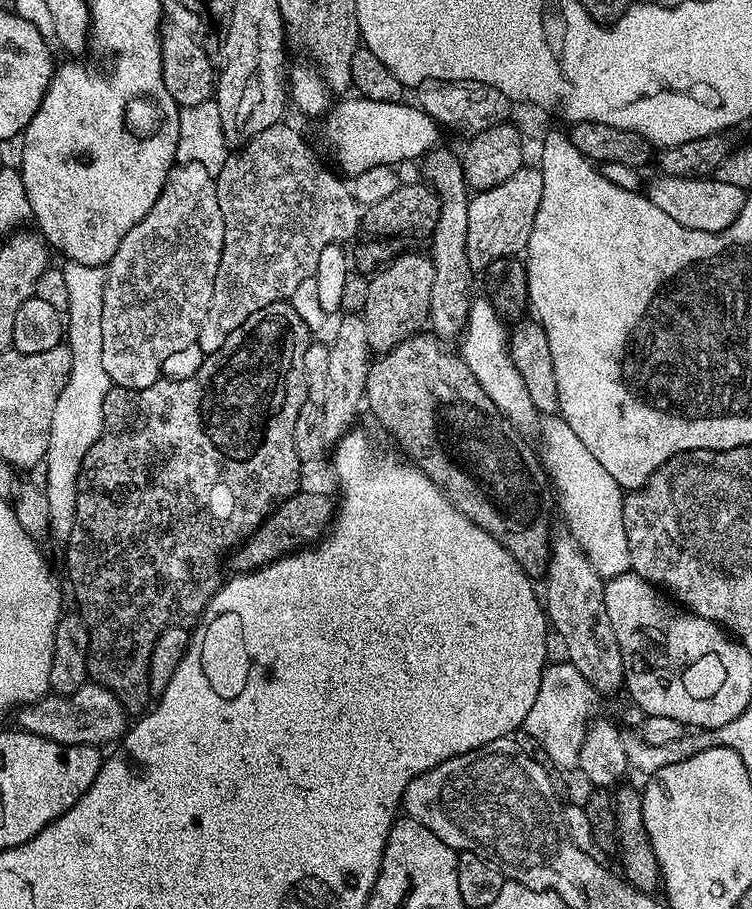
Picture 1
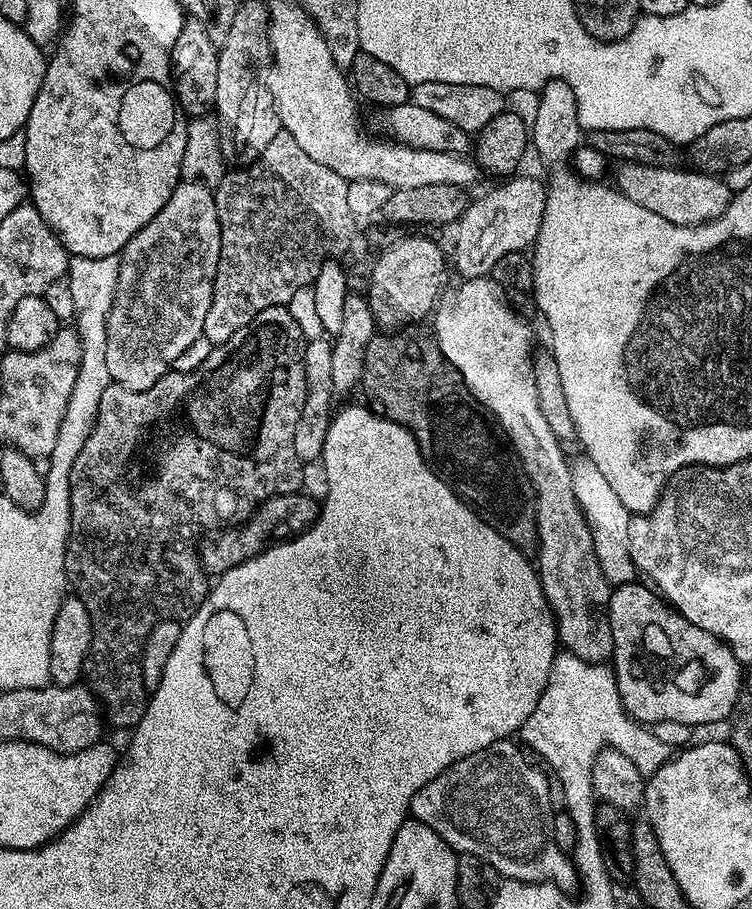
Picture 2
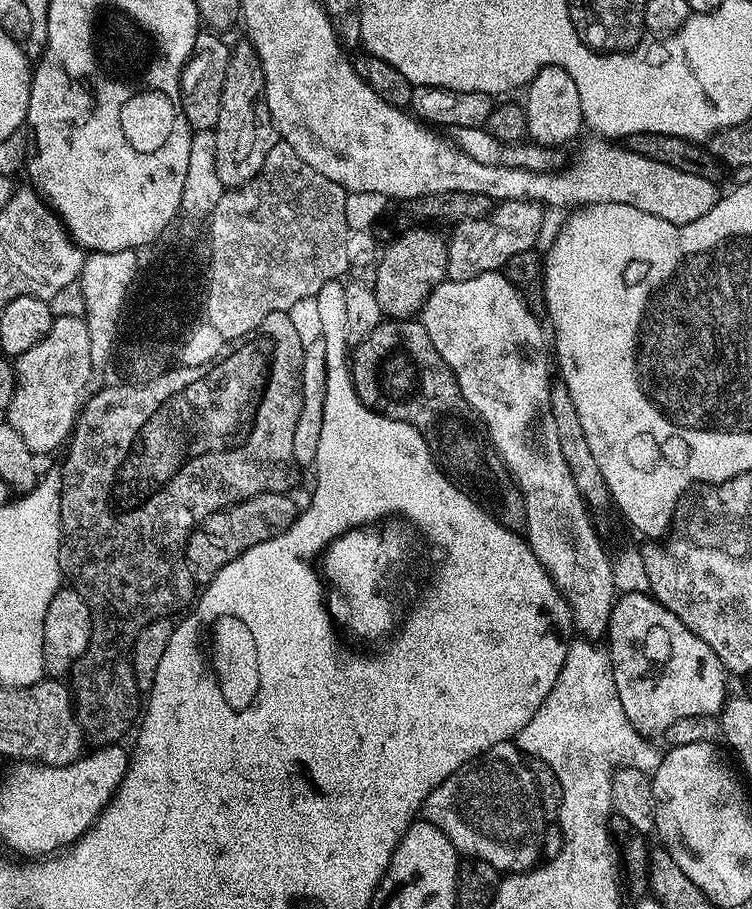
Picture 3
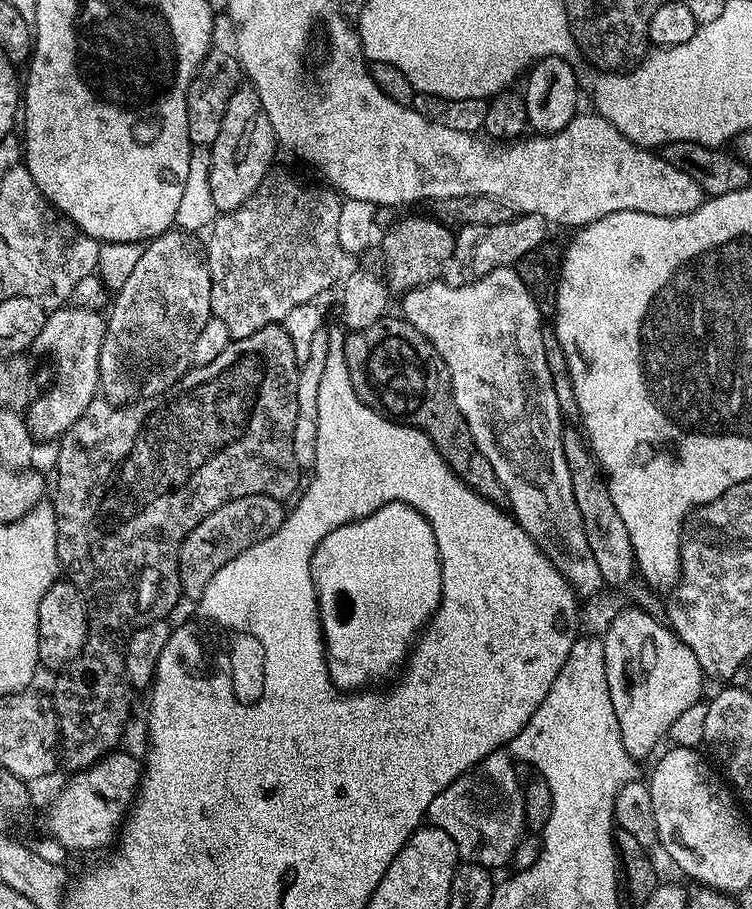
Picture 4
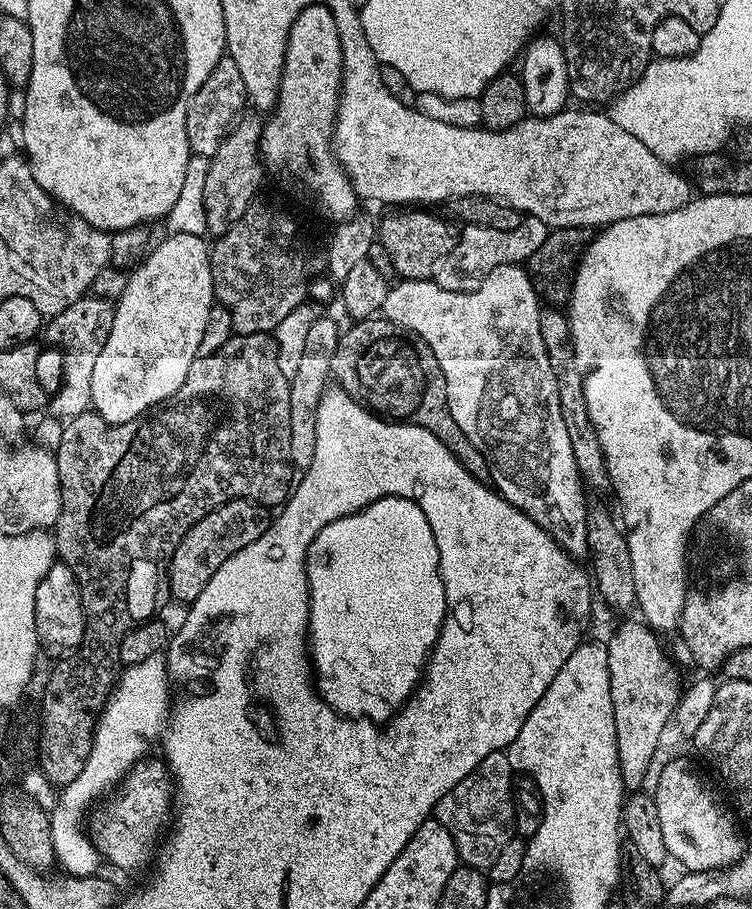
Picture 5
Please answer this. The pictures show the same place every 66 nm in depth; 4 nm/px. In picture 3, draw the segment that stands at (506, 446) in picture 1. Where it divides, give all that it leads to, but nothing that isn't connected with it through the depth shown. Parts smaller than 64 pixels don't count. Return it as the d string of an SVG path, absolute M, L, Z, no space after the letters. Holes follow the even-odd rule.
M419 319L381 320L364 340L351 349L350 359L353 386L364 405L391 420L401 420L414 426L422 434L429 455L440 471L461 492L471 496L502 526L523 529L522 494L500 457L474 423L472 407L465 402L450 366L434 349L430 334L426 333Z

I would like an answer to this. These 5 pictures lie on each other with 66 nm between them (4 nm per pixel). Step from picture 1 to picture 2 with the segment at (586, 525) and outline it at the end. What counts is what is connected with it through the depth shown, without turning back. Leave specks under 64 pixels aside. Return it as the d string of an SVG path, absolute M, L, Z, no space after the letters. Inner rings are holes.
M587 458L573 459L570 464L574 498L582 510L588 523L588 529L594 542L594 554L598 558L598 566L602 566L602 574L608 579L609 585L619 586L631 584L637 579L638 573L630 558L630 522L632 516L622 506L622 498L614 494L610 487L608 474L598 470L594 462Z

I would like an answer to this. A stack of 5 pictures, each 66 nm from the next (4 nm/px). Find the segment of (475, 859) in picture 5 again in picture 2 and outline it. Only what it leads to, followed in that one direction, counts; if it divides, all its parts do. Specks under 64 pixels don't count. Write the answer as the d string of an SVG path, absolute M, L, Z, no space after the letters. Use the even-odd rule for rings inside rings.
M511 739L499 740L490 746L486 746L486 750L478 750L478 754L470 754L466 758L462 758L458 762L454 762L454 766L450 766L442 774L438 774L438 778L434 778L430 782L426 782L426 786L422 786L422 790L418 790L418 794L412 799L411 815L418 822L422 822L426 826L430 826L430 830L434 830L434 834L438 834L438 838L442 838L449 844L452 851L465 856L477 856L486 862L490 862L490 866L494 866L494 870L500 872L501 877L510 880L521 880L522 882L530 882L531 884L556 884L559 888L572 890L572 887L577 887L578 873L576 865L568 856L559 848L561 845L555 839L548 840L548 832L550 836L550 820L548 824L548 815L552 812L552 792L548 789L549 777L539 772L540 768L537 765L525 763L522 758L521 745L519 743L512 744Z

